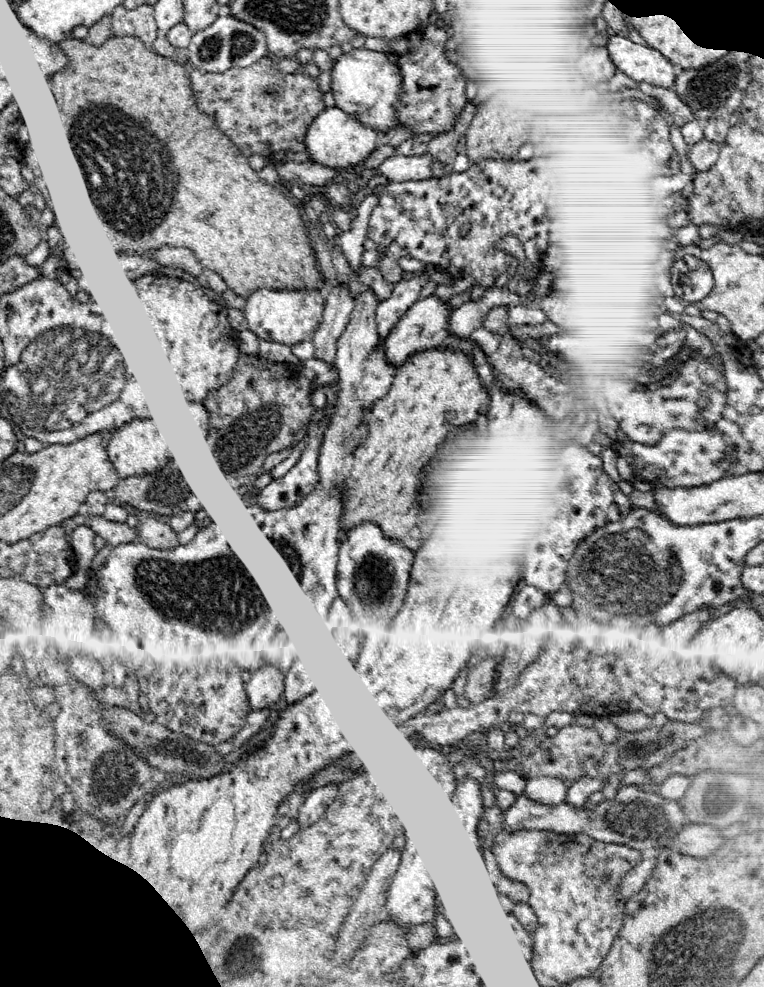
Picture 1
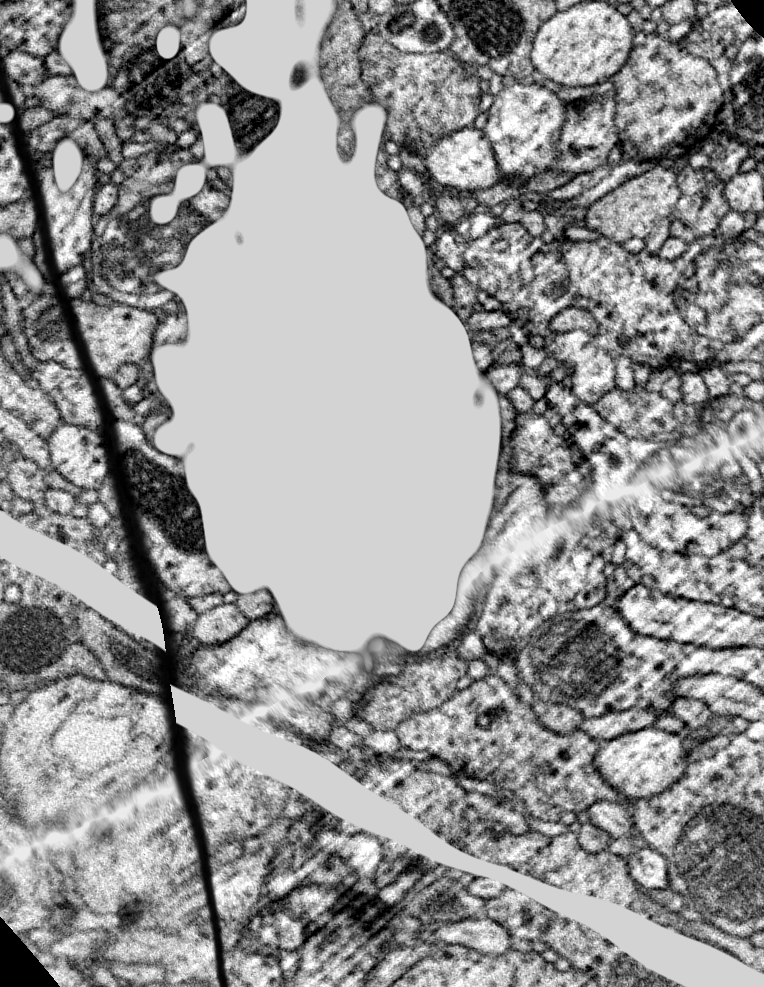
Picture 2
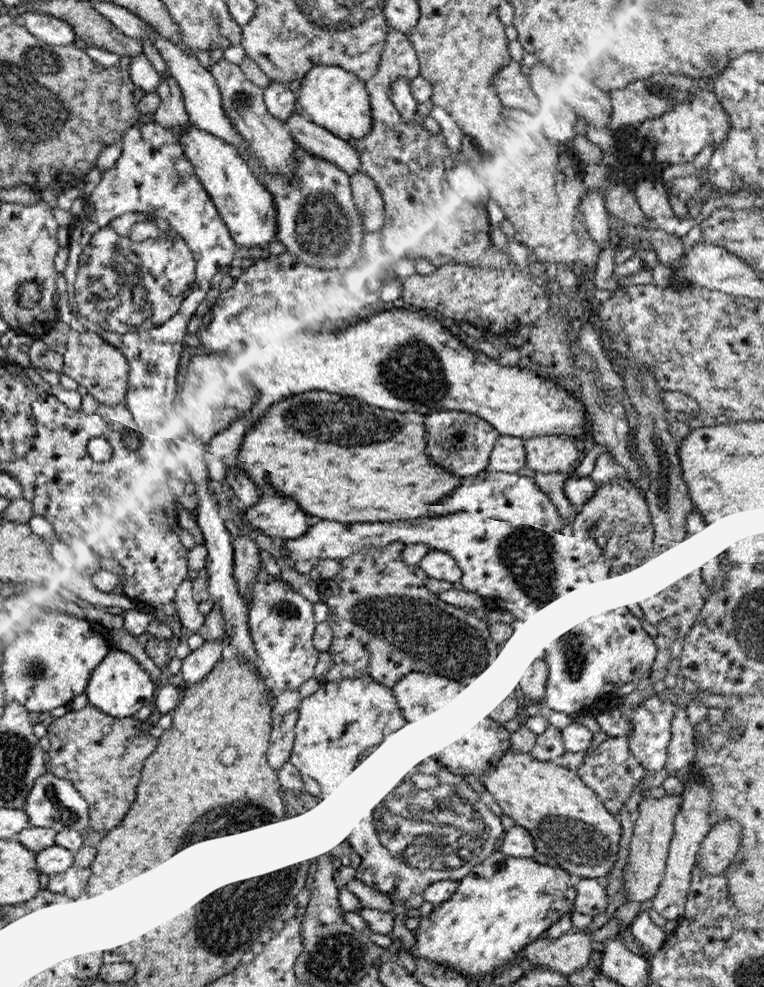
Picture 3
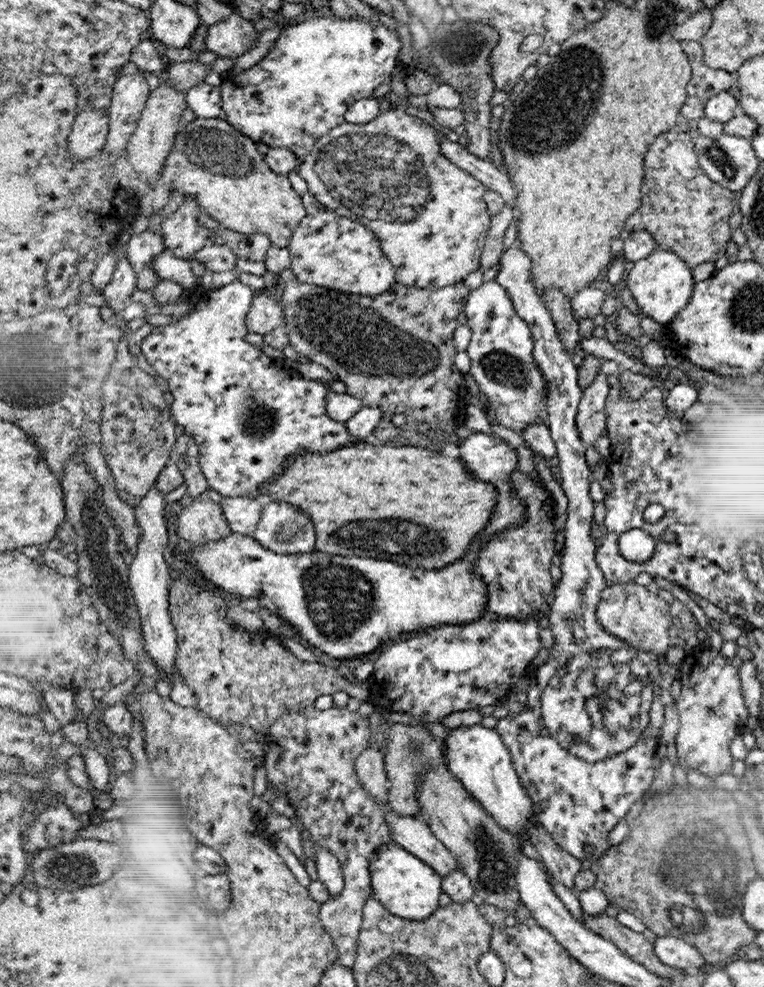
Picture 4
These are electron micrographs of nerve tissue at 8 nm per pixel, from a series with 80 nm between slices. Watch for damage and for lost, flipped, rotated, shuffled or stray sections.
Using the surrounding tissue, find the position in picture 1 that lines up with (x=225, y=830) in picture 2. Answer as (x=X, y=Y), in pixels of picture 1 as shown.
(x=378, y=852)

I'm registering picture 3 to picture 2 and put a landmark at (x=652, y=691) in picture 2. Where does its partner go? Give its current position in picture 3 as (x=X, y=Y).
(x=295, y=150)

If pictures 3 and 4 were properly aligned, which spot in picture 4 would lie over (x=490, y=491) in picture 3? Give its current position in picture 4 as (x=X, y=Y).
(x=257, y=476)

